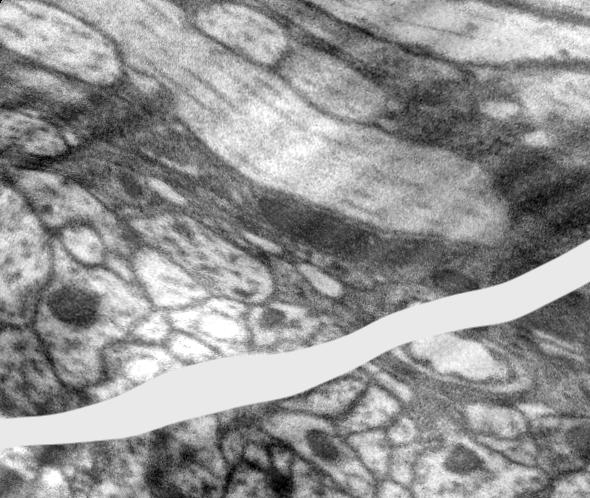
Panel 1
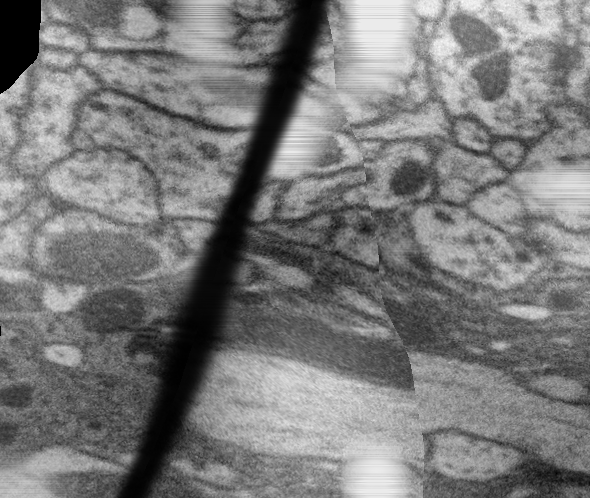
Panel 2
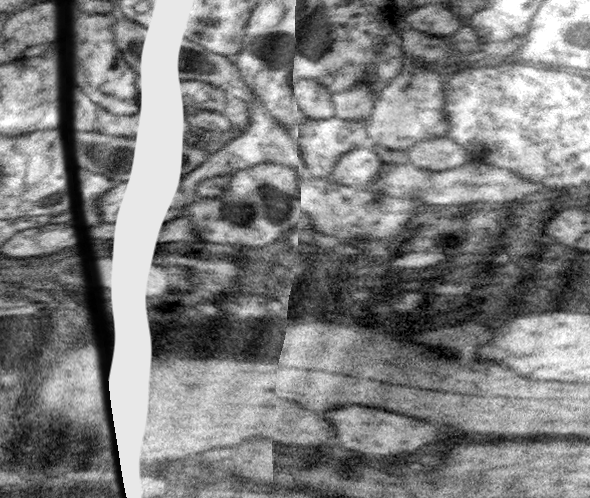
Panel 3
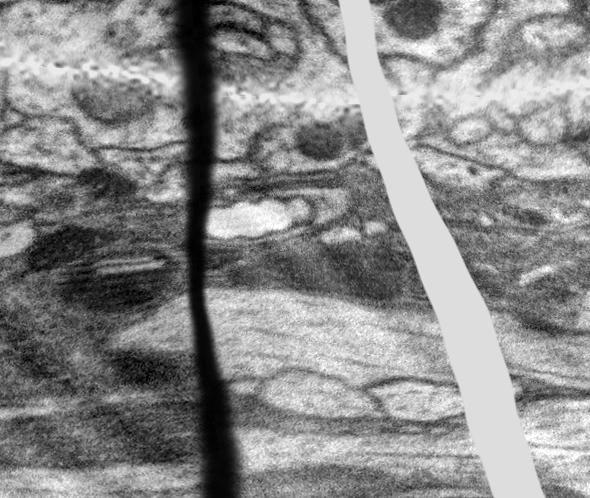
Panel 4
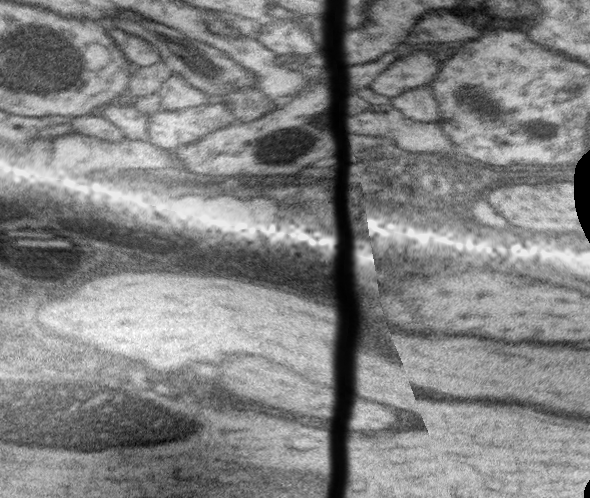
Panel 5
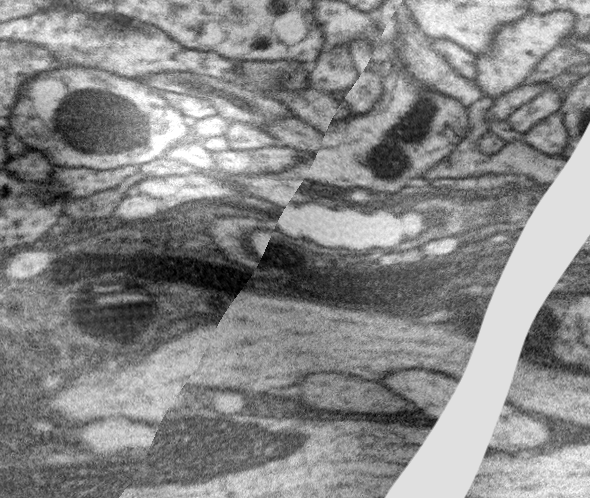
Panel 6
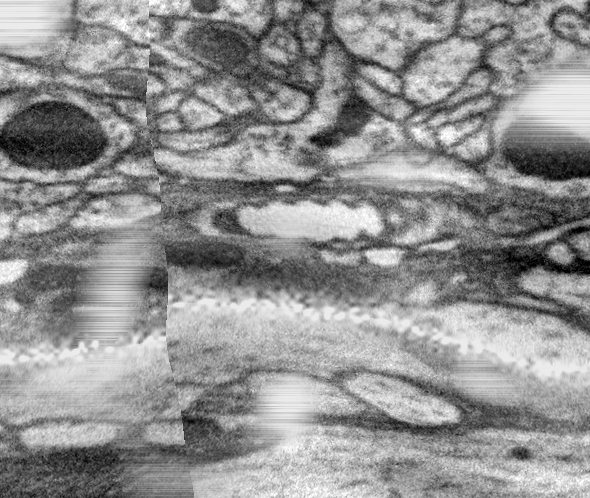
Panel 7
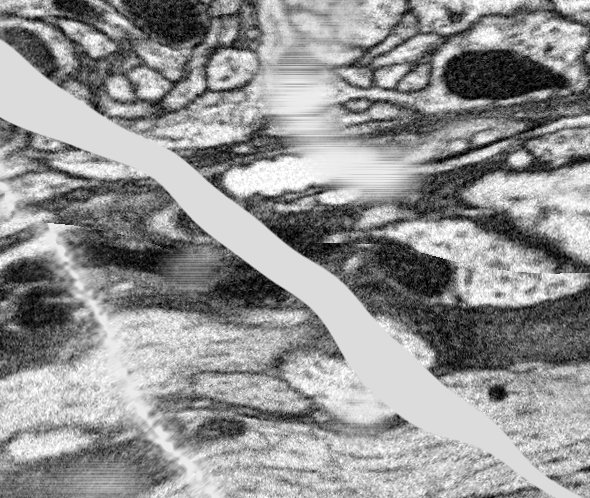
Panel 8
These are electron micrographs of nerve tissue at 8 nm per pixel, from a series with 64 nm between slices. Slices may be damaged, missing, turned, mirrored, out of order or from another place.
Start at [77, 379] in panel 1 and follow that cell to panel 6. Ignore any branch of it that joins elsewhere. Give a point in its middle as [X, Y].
[524, 119]

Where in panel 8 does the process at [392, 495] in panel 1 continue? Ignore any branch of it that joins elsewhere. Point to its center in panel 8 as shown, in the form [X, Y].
[95, 43]

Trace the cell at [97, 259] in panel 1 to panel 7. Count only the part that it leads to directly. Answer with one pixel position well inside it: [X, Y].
[475, 148]

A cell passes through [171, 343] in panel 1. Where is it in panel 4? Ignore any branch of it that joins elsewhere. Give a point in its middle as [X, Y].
[416, 77]

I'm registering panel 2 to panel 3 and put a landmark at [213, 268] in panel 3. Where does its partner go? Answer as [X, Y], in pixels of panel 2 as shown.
[317, 275]

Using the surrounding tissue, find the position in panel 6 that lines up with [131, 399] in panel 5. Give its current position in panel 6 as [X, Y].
[230, 428]

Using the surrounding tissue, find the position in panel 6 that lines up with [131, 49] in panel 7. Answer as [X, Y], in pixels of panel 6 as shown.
[181, 52]

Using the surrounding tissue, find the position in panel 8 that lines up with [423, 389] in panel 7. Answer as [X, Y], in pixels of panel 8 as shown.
[411, 330]

